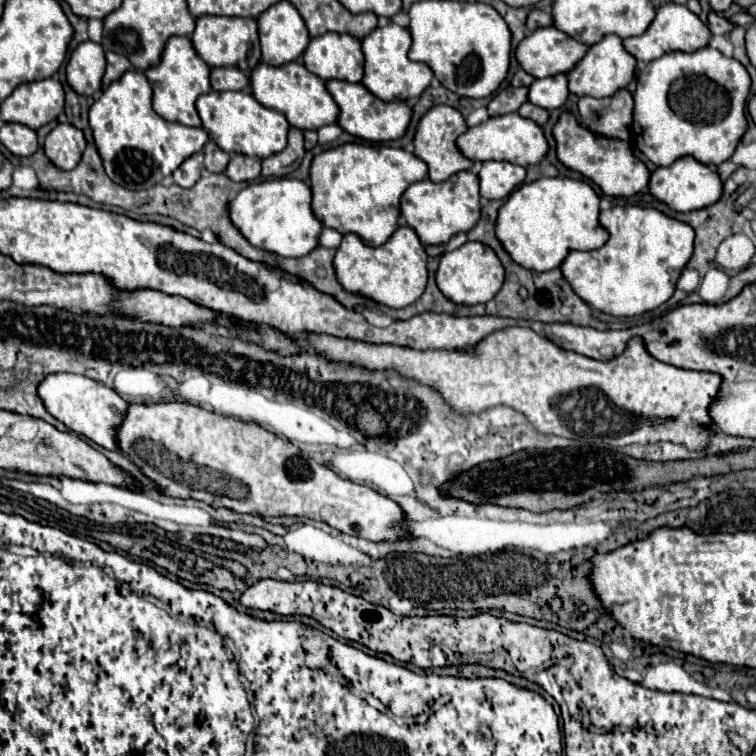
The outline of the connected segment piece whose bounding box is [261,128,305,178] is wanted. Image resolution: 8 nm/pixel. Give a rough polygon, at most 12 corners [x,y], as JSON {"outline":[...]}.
{"outline":[[289,128],[283,152],[263,160],[263,176],[287,176],[303,160],[303,132]]}

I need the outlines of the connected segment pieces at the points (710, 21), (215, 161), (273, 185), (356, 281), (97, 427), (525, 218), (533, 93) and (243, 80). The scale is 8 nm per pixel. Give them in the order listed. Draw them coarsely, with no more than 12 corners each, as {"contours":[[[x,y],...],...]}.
{"contours":[[[709,12],[707,26],[713,34],[729,34],[733,24]],[[213,140],[203,146],[205,168],[225,172],[229,154]],[[295,178],[243,188],[231,224],[267,252],[299,258],[323,224]],[[409,226],[383,246],[345,234],[335,274],[387,308],[413,304],[427,254]],[[81,374],[43,378],[37,396],[69,430],[117,450],[127,402]],[[565,176],[519,186],[495,234],[527,270],[607,242],[599,198]],[[565,74],[533,80],[529,102],[545,110],[561,108]],[[213,68],[213,90],[247,90],[239,68]]]}

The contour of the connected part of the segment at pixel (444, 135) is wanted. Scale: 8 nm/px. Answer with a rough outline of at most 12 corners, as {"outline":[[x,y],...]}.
{"outline":[[429,108],[415,130],[415,156],[431,182],[469,170],[455,140],[467,130],[459,110]]}

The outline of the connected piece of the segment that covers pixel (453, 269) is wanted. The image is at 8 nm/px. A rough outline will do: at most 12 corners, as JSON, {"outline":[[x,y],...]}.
{"outline":[[465,242],[439,260],[435,282],[465,306],[489,302],[505,270],[489,246]]}

